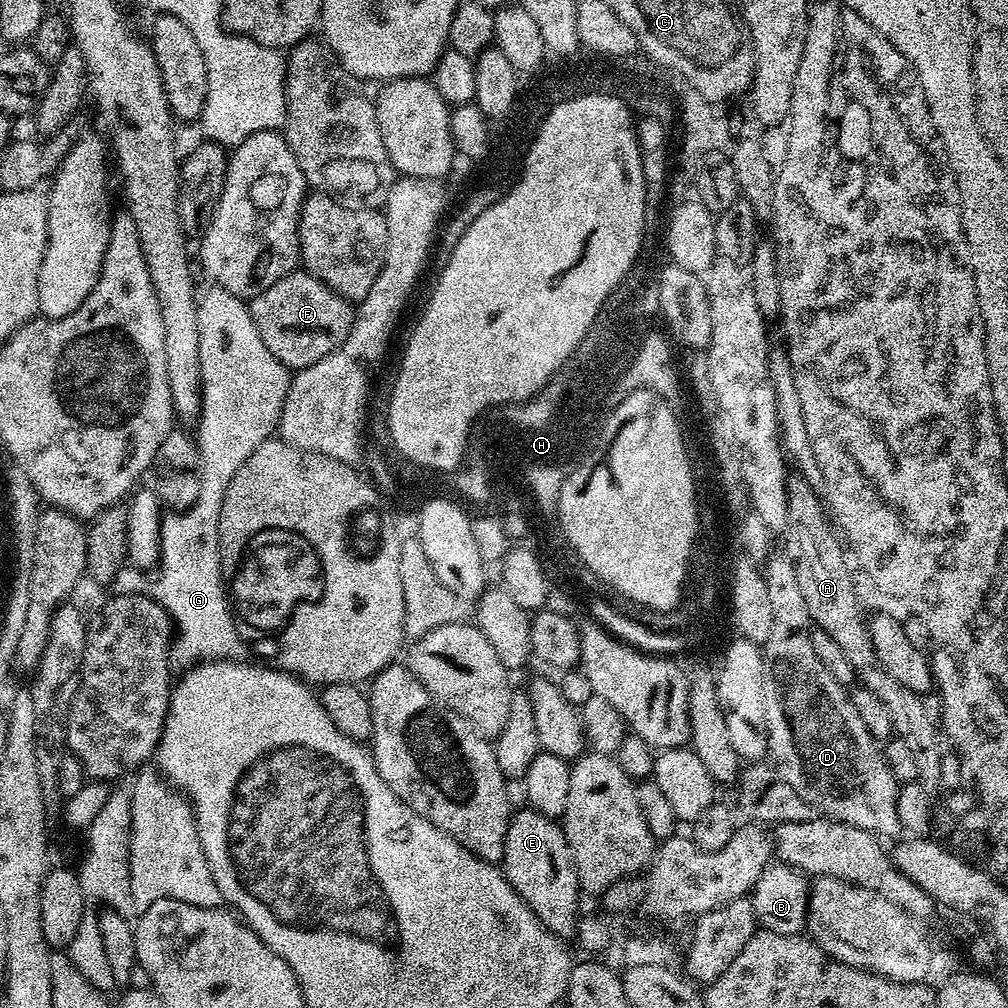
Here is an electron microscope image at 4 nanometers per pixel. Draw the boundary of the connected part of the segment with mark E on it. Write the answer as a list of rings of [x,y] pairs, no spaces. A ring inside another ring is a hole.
[[[531,810],[517,811],[512,817],[512,823],[506,830],[506,842],[504,843],[504,858],[502,871],[510,886],[521,898],[524,905],[540,920],[542,926],[546,926],[555,936],[568,938],[576,931],[578,915],[576,911],[580,908],[580,896],[582,889],[580,880],[576,877],[576,867],[570,854],[570,846],[564,837],[564,829],[559,823],[542,814]]]

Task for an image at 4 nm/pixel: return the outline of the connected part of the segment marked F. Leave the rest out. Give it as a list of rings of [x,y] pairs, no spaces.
[[[307,270],[283,276],[274,286],[251,297],[250,307],[266,350],[289,370],[309,368],[329,356],[348,337],[354,319],[353,305]]]

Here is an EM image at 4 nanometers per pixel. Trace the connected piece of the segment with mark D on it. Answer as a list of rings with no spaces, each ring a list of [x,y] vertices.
[[[776,550],[771,553],[766,561],[766,569],[763,571],[764,581],[766,582],[766,594],[770,594],[770,607],[772,608],[774,619],[770,625],[770,638],[762,645],[764,654],[764,673],[762,674],[762,690],[764,691],[764,701],[766,702],[766,726],[768,727],[768,750],[771,763],[781,779],[785,780],[790,786],[801,795],[803,800],[814,805],[825,817],[834,821],[840,821],[857,827],[858,830],[868,831],[877,838],[884,836],[901,835],[902,825],[900,822],[900,789],[896,776],[891,772],[891,766],[885,760],[885,753],[881,745],[871,736],[869,730],[863,725],[862,718],[855,705],[852,704],[846,688],[839,684],[832,676],[830,670],[823,665],[811,645],[813,620],[806,606],[806,601],[802,598],[801,587],[798,586],[797,575],[791,560],[783,551]]]

